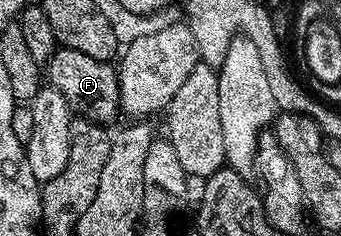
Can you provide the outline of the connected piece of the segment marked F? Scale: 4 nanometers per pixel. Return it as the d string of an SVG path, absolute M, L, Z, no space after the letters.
M60 46L47 62L46 80L51 87L60 91L62 98L66 98L77 117L108 126L116 112L121 111L120 78L109 61L90 58L90 54L82 54L82 50Z

